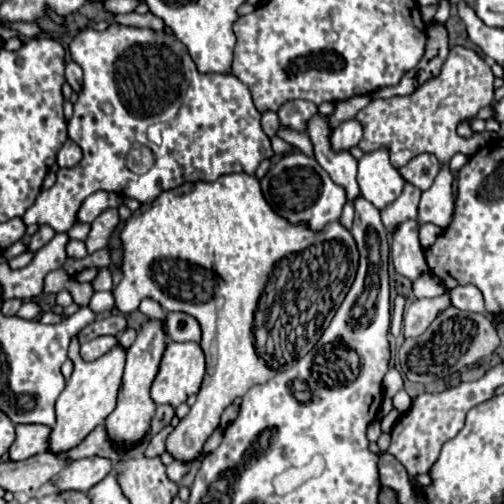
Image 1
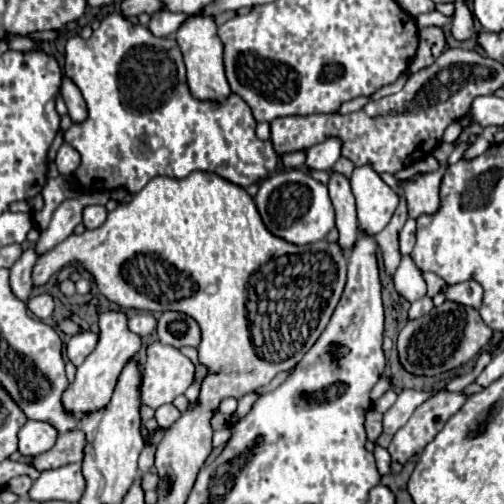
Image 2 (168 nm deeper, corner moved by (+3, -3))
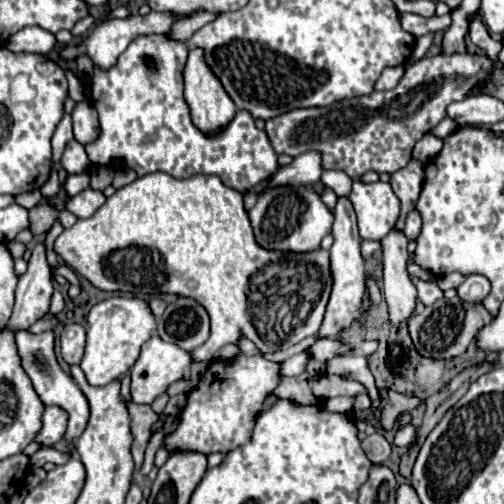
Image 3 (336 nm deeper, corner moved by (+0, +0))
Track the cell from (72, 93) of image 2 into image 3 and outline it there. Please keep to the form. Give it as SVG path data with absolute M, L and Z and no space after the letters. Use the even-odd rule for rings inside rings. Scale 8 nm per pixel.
M77 102L73 108L73 132L75 140L81 144L89 144L97 138L99 134L99 122L97 122L97 112L89 102Z

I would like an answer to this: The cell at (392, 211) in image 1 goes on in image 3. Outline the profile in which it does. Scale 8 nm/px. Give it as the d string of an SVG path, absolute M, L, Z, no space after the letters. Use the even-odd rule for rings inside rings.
M393 228L383 240L383 280L385 280L385 300L389 306L389 318L393 324L405 322L417 300L417 288L409 280L405 264L409 258L407 238L403 232Z

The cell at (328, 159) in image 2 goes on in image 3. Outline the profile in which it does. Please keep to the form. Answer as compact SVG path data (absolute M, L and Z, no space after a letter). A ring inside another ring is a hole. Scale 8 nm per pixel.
M303 152L289 166L279 168L279 172L275 172L275 176L271 178L269 186L283 186L283 184L313 186L319 182L321 172L323 162L319 152Z

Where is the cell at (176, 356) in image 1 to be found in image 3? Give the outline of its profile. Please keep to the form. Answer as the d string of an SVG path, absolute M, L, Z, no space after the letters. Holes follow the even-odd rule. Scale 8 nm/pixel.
M153 334L141 348L141 356L131 368L131 394L135 404L153 404L161 394L167 392L167 388L181 380L191 364L191 354L177 344L167 344L157 334Z

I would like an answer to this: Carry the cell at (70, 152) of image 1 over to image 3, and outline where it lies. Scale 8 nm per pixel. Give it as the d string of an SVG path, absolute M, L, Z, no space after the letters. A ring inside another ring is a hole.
M77 140L67 142L63 158L61 158L61 166L69 172L69 174L79 174L79 172L87 172L89 168L89 158L85 152L85 146L79 144Z

